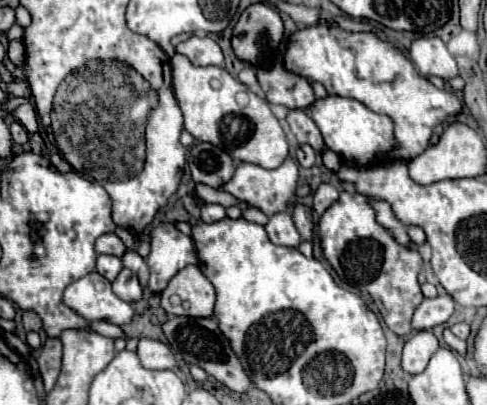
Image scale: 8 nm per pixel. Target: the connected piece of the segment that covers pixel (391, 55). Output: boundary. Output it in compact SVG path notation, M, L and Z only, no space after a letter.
M322 24L298 30L288 42L284 66L308 80L322 82L330 94L356 98L370 110L390 116L396 144L388 158L394 160L408 162L422 154L434 128L462 114L462 102L454 92L430 84L402 52L368 32L344 32L342 28L326 28Z

